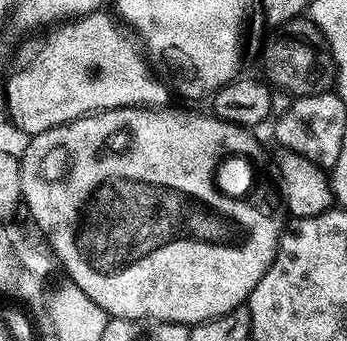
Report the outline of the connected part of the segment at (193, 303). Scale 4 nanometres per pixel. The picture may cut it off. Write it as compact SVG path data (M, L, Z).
M117 107L116 109L108 109L107 111L95 111L92 115L85 115L79 119L74 119L70 123L65 123L59 127L48 129L39 135L29 136L26 152L20 155L20 185L22 186L22 203L24 207L30 210L30 215L34 218L34 223L40 230L46 234L46 239L50 242L49 248L53 251L55 258L62 262L67 273L70 274L70 281L73 286L78 287L84 293L88 293L88 297L92 297L92 301L96 301L96 305L100 305L100 309L104 309L107 316L115 319L140 319L143 321L161 321L164 323L184 323L193 325L202 323L206 319L215 319L221 315L227 315L232 309L243 306L249 300L252 289L256 289L256 285L260 281L260 277L264 277L264 273L272 265L272 261L278 252L278 242L284 230L284 222L282 223L283 212L277 206L273 207L269 203L270 195L260 188L254 187L254 167L250 163L234 164L234 159L258 159L262 155L262 147L253 139L251 132L244 127L238 127L235 123L229 123L223 119L215 117L213 114L196 115L192 111L170 111L171 109L155 109L153 107Z

